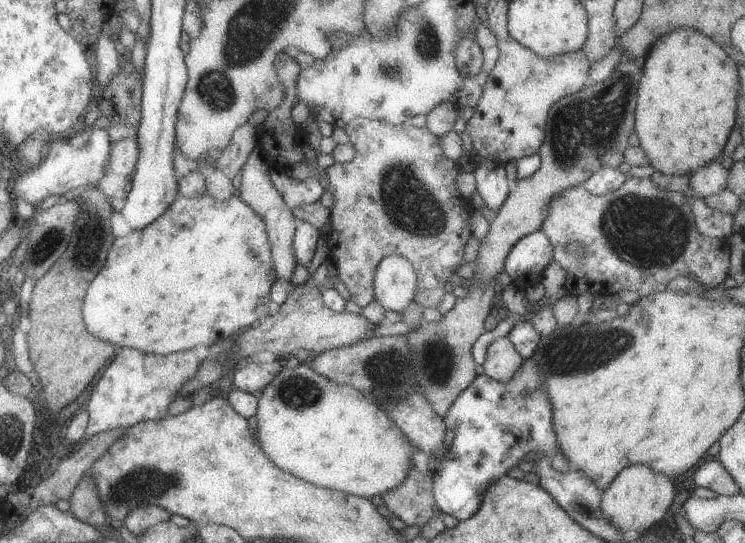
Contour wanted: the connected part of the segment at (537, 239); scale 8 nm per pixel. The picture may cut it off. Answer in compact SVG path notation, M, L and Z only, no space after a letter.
M537 229L522 236L519 240L512 244L505 258L503 271L511 278L511 285L525 289L528 286L537 285L540 282L541 276L545 267L552 259L552 246L547 237L541 230Z

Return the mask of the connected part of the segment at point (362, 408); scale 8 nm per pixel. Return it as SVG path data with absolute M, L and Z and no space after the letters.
M303 363L294 368L282 368L260 393L253 414L256 418L255 434L261 450L277 468L315 486L349 492L365 499L381 496L405 480L411 458L417 450L389 416L377 408L371 396L335 384Z

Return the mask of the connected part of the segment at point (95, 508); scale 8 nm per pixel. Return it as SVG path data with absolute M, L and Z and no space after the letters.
M89 476L81 477L68 500L71 516L89 526L103 526L105 512L95 490L95 482Z

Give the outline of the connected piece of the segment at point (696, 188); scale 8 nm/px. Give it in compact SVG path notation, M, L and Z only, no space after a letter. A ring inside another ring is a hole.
M719 162L699 166L689 176L689 188L702 198L715 195L727 189L727 172Z

